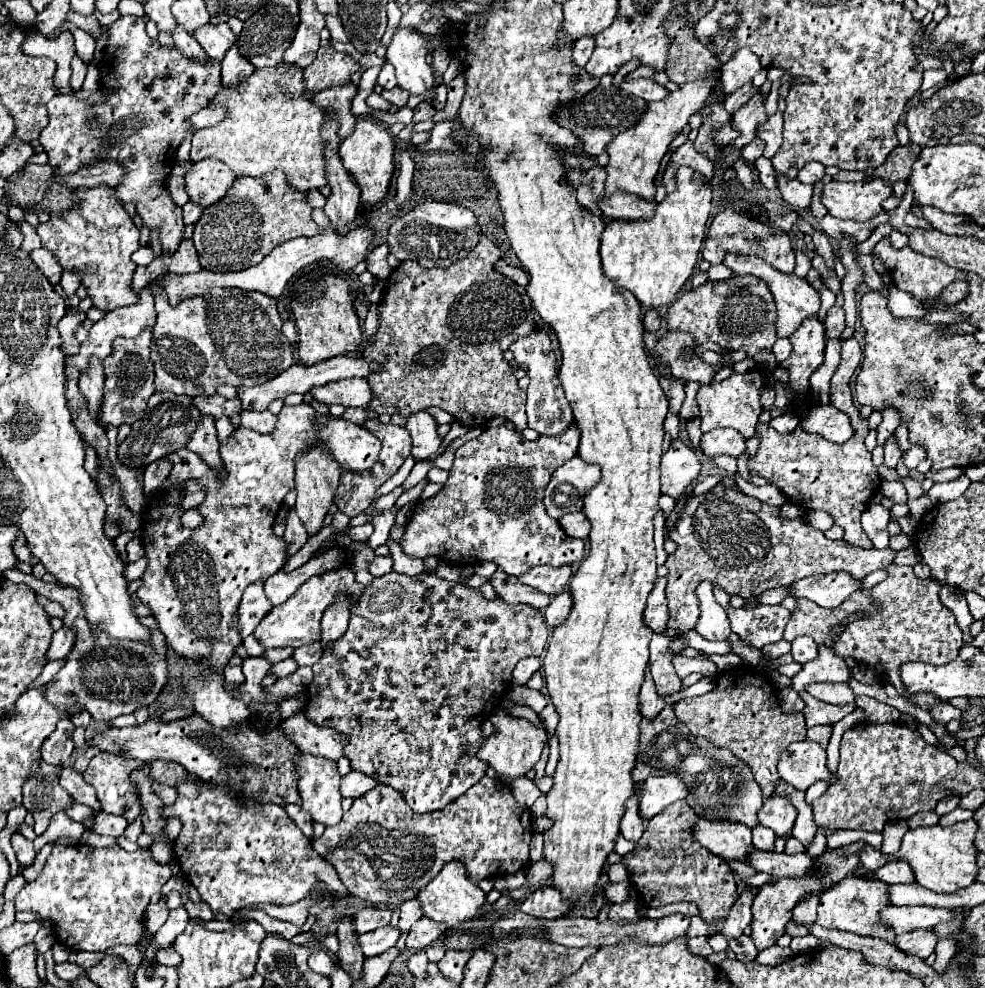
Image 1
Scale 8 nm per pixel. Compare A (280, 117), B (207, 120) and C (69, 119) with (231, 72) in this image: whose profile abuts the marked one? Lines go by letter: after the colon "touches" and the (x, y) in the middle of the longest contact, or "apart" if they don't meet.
A: touches (240, 82)
B: apart
C: touches (220, 74)

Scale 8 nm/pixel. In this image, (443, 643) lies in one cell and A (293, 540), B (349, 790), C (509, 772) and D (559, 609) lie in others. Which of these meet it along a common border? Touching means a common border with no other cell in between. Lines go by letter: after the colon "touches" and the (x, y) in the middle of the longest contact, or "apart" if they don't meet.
A: apart
B: touches (366, 775)
C: touches (478, 750)
D: touches (544, 618)

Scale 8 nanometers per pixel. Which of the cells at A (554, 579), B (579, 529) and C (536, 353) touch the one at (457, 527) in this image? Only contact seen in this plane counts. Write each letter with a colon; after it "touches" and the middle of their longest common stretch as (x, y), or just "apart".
A: touches (543, 564)
B: touches (568, 535)
C: touches (558, 434)

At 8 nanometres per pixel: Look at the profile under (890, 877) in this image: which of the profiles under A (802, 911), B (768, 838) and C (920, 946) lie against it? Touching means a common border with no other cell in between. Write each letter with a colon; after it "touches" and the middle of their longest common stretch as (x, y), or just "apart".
A: apart
B: apart
C: apart

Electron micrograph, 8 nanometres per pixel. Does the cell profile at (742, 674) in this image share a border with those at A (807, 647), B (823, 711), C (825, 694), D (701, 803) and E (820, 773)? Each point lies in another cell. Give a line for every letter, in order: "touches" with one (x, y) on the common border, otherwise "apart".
A: apart
B: touches (804, 719)
C: apart
D: touches (720, 746)
E: touches (782, 752)

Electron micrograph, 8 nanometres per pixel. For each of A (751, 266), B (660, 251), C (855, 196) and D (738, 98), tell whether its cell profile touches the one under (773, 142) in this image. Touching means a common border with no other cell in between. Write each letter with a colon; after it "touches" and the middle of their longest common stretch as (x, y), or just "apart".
A: apart
B: apart
C: apart
D: apart

